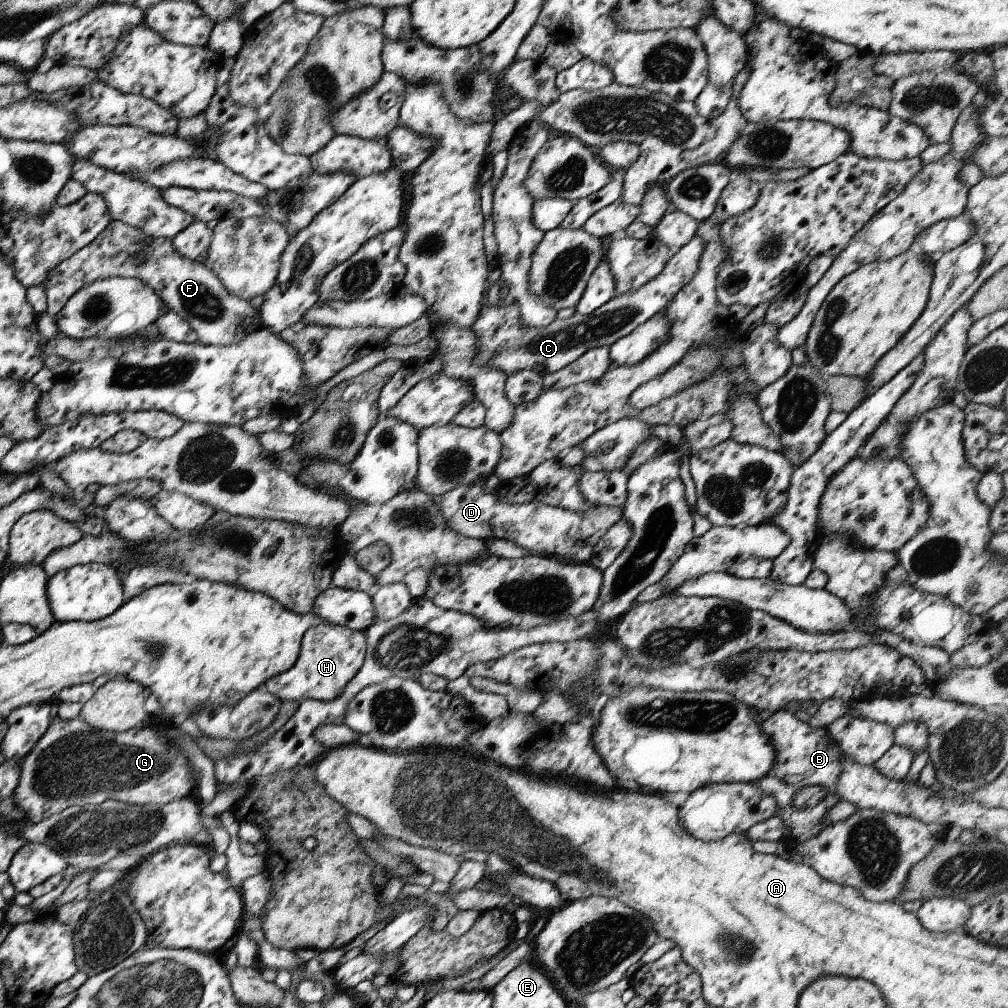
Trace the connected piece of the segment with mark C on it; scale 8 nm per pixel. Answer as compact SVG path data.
M694 237L677 253L673 253L668 264L655 279L648 281L634 293L624 293L610 299L591 315L575 312L570 318L554 319L548 326L525 328L519 323L521 316L516 305L501 303L492 306L485 301L480 309L479 319L472 326L478 338L478 360L482 365L502 371L507 376L524 369L536 371L544 376L568 366L587 350L609 347L619 338L644 324L657 312L667 308L677 292L694 278L704 249L705 242L700 237Z

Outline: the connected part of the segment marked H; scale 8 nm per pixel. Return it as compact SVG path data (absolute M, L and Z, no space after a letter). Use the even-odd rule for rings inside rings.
M320 621L311 626L301 640L300 654L294 666L285 673L269 678L265 686L270 694L278 697L282 702L296 701L302 702L306 699L316 699L321 701L331 701L342 694L345 686L356 676L366 658L366 637L362 631L355 631L344 625L333 625Z

